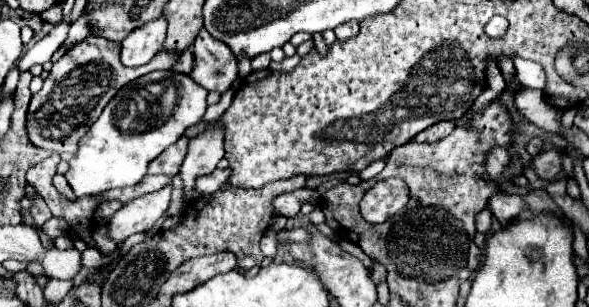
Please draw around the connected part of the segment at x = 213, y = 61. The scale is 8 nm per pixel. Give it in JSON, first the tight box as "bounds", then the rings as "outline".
{"bounds":[189,28,237,92],"outline":[[[201,28],[193,44],[193,56],[195,66],[189,76],[207,90],[227,92],[237,78],[237,58],[231,48]]]}

